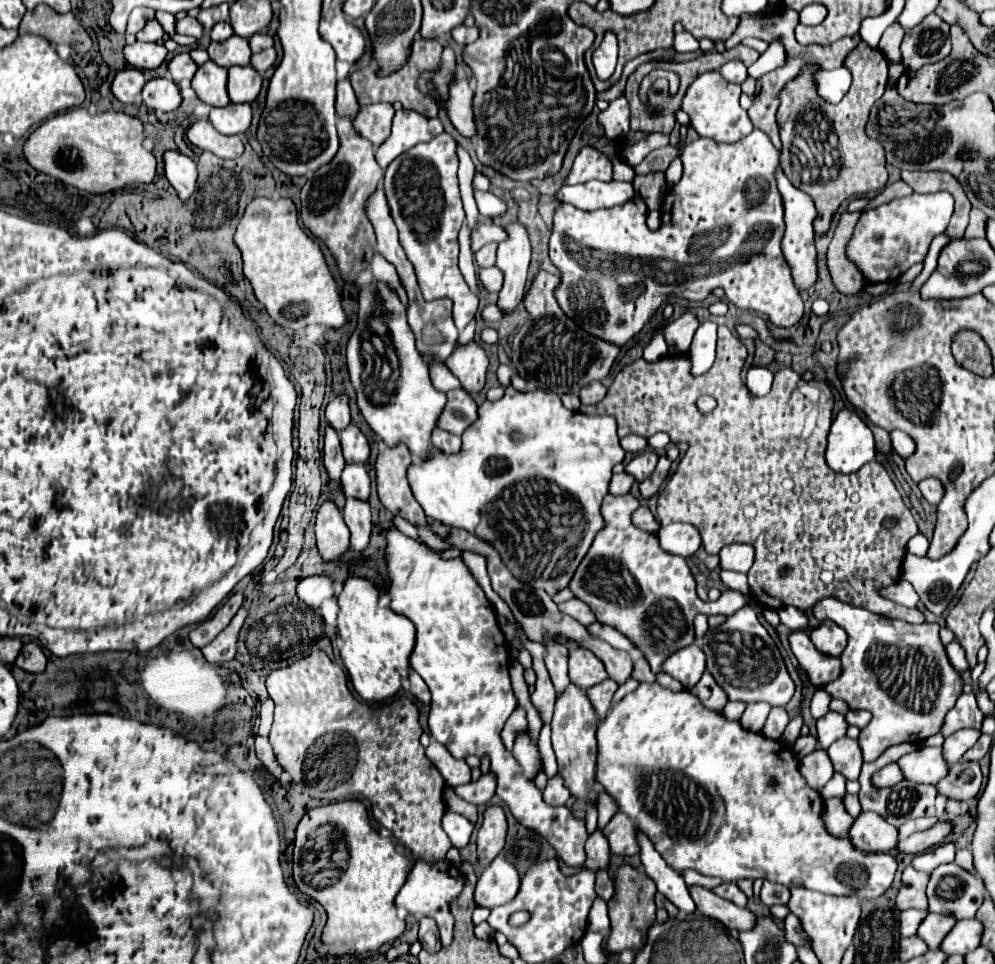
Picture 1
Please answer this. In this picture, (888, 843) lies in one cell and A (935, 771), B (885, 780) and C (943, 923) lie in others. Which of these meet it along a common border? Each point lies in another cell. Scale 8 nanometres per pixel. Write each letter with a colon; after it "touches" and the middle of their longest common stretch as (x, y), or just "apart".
A: apart
B: apart
C: apart

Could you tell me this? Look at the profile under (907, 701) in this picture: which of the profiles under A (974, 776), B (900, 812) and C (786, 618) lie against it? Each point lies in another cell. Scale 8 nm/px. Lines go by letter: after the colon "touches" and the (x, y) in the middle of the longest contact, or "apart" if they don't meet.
A: apart
B: touches (885, 751)
C: touches (798, 629)

